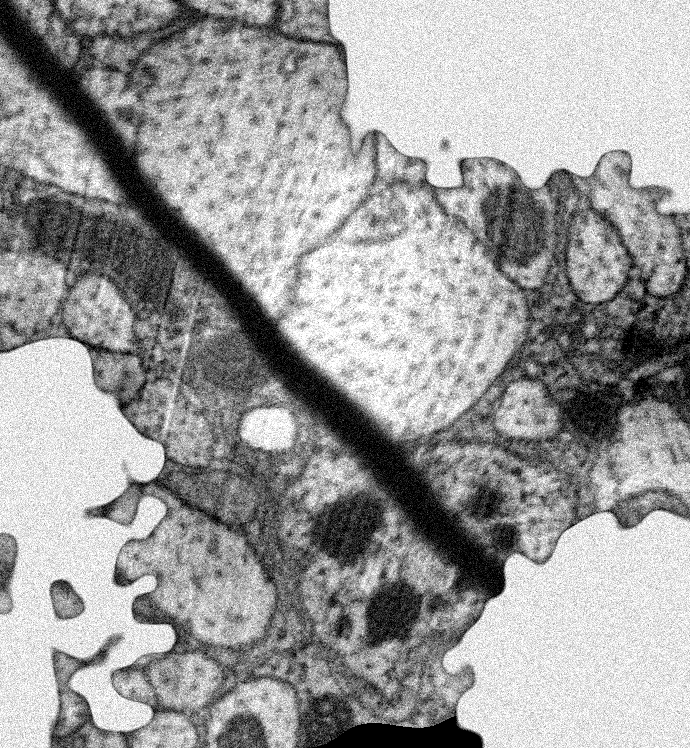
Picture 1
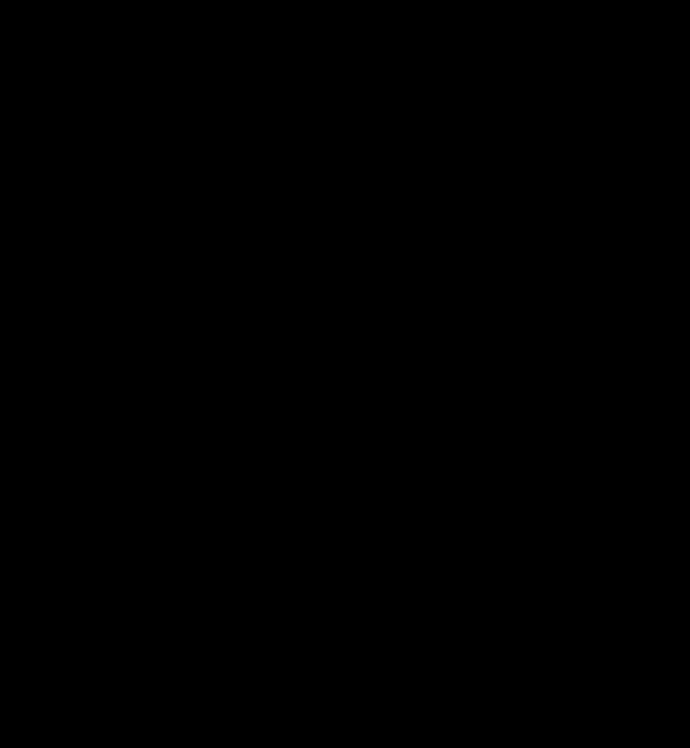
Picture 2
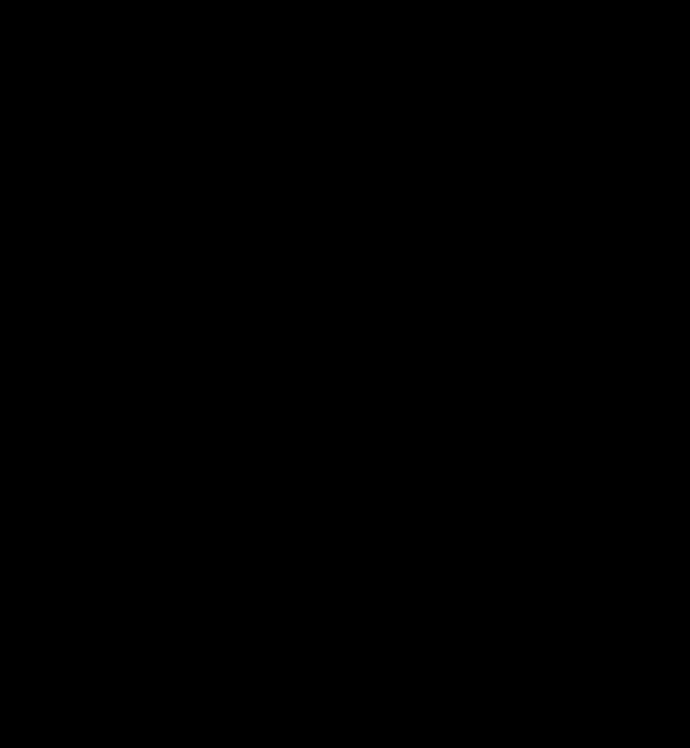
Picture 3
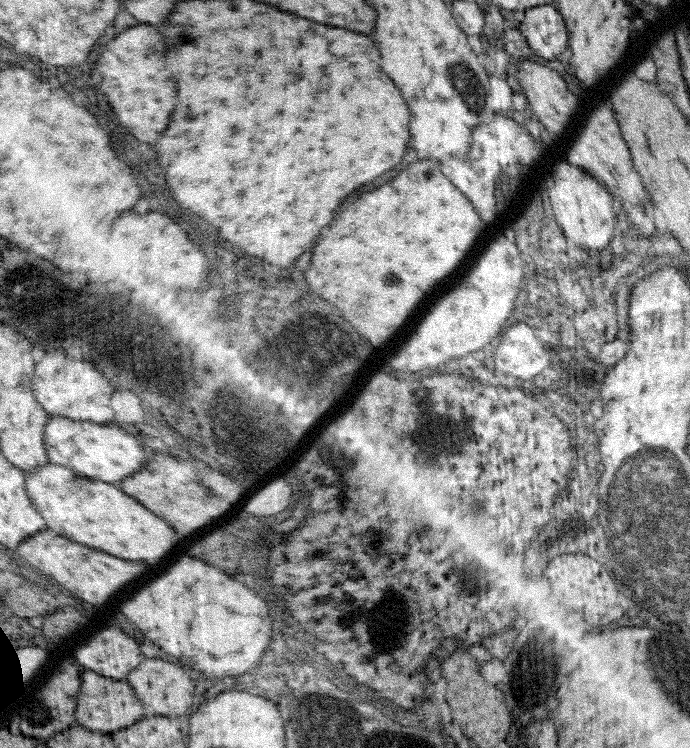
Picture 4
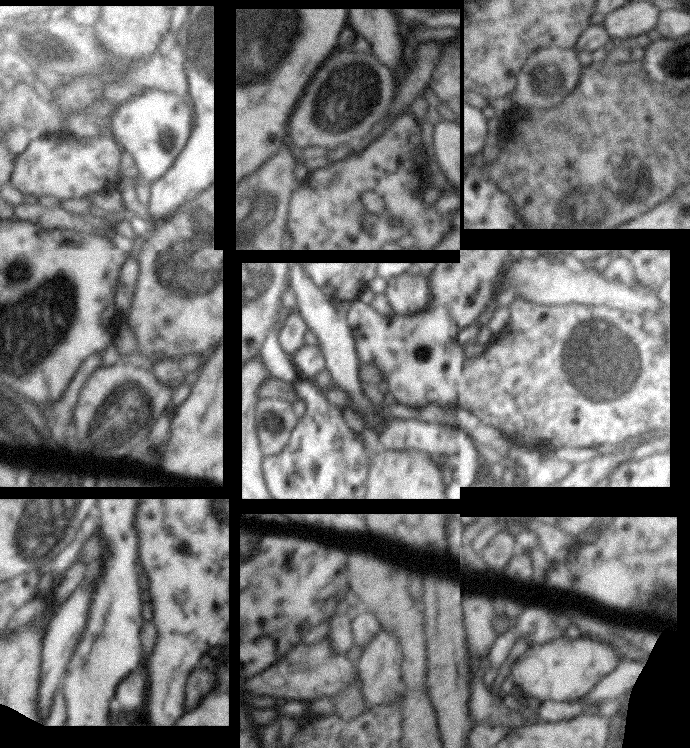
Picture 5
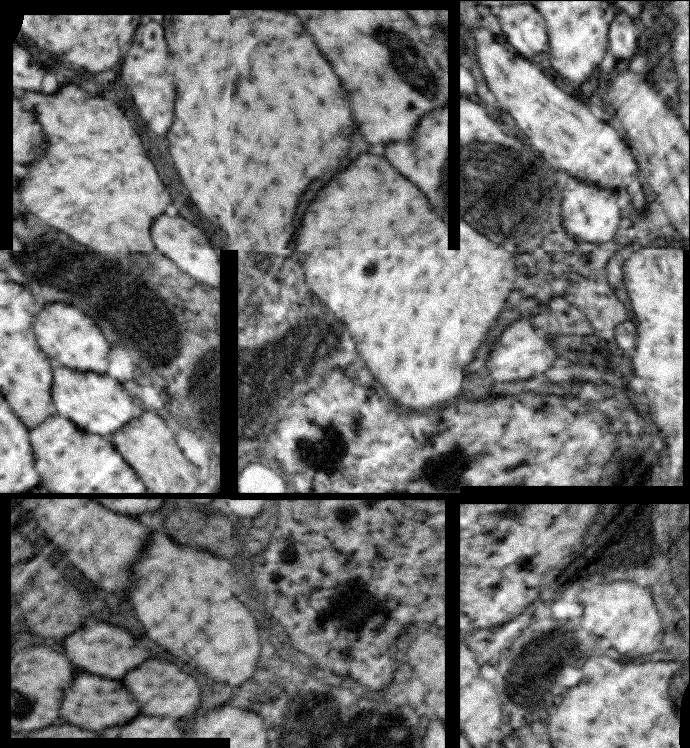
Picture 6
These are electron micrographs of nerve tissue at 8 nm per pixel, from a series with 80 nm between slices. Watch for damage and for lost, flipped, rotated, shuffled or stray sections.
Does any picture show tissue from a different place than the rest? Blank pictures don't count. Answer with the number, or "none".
5

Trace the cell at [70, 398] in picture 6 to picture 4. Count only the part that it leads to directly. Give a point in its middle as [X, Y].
[101, 454]

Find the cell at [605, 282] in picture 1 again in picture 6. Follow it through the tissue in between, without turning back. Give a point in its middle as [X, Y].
[592, 212]

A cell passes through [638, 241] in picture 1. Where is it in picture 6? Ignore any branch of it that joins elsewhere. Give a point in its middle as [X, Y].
[559, 124]

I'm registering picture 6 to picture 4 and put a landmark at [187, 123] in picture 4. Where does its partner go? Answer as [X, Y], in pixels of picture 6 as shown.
[184, 123]

